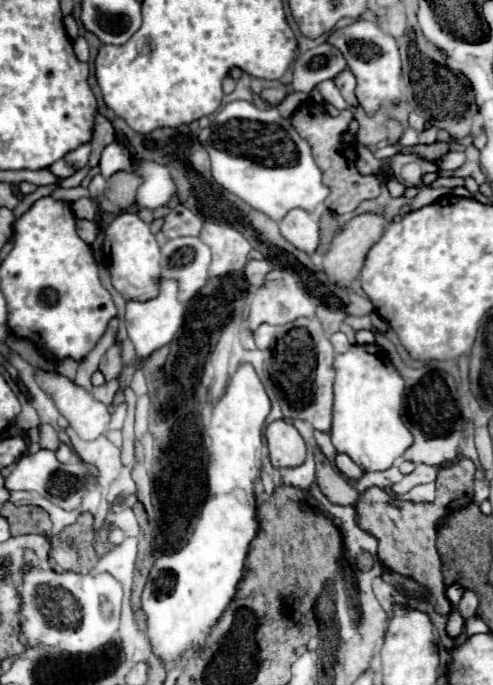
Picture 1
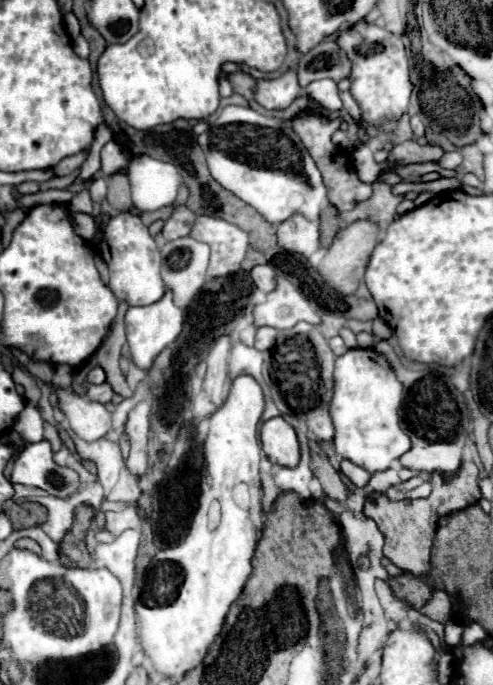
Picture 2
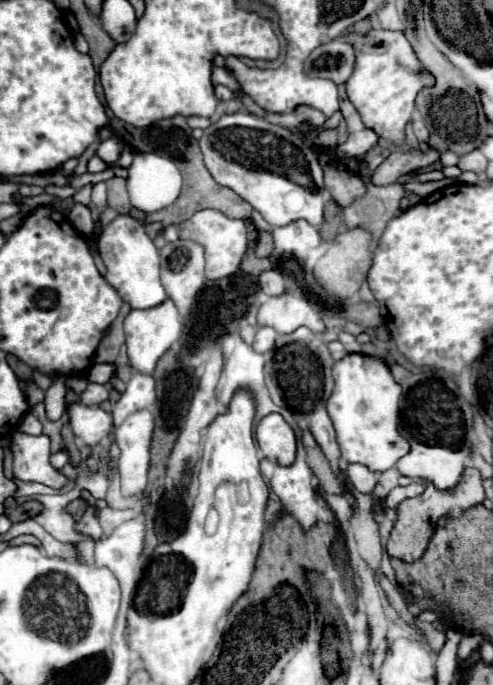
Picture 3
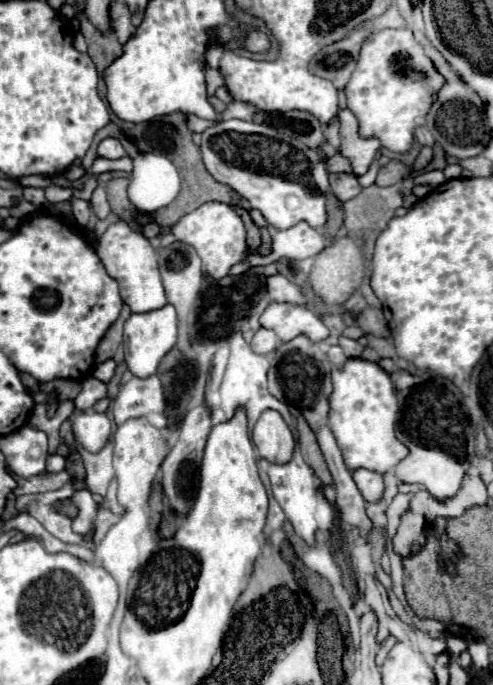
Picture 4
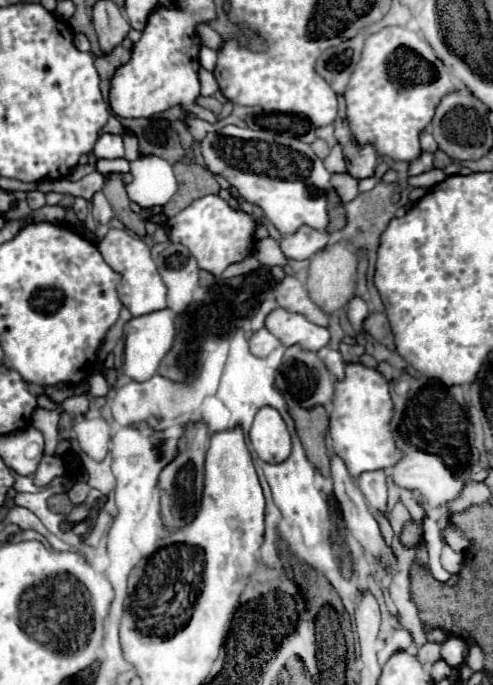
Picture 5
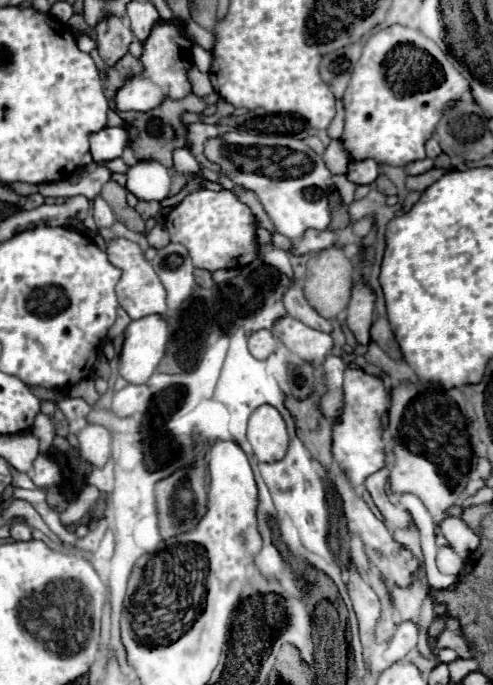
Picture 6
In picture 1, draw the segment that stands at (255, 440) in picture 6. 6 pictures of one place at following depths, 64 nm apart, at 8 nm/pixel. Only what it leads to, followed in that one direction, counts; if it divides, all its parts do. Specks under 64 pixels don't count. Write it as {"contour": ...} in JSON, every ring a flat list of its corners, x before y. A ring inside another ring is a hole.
{"contour":[[284,420,268,424,266,440,274,468,296,468,306,462,306,444,292,424]]}

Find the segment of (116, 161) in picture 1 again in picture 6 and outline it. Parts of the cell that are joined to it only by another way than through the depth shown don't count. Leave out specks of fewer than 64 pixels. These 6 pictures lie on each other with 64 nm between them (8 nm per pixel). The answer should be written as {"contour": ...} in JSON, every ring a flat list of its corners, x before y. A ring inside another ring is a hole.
{"contour":[[102,128,90,136,90,154,94,162,106,162,120,158,128,142,126,128]]}

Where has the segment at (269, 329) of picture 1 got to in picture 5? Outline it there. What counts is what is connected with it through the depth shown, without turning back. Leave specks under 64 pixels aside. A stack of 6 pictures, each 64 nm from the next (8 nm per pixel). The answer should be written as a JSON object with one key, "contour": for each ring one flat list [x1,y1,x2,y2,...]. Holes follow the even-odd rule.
{"contour":[[266,328,254,332,250,338,250,350,254,356,260,356,260,358,268,356,278,346,280,346,280,340,276,340,276,336,272,332,268,332]]}

